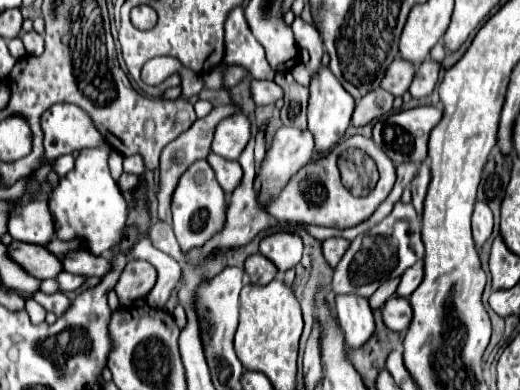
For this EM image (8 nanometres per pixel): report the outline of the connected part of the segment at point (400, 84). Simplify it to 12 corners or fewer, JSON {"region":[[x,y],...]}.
{"region":[[396,58],[380,88],[394,98],[408,92],[414,80],[410,62]]}

